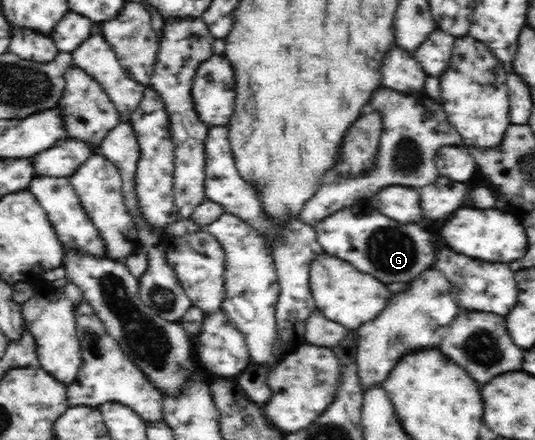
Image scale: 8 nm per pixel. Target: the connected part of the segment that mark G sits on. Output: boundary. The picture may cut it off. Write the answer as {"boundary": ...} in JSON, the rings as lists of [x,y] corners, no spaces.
{"boundary":[[[350,207],[343,209],[313,225],[316,240],[324,253],[354,265],[360,272],[368,273],[385,284],[414,281],[424,270],[432,268],[436,260],[436,246],[427,227],[419,223],[400,224],[378,210],[358,214]]]}

